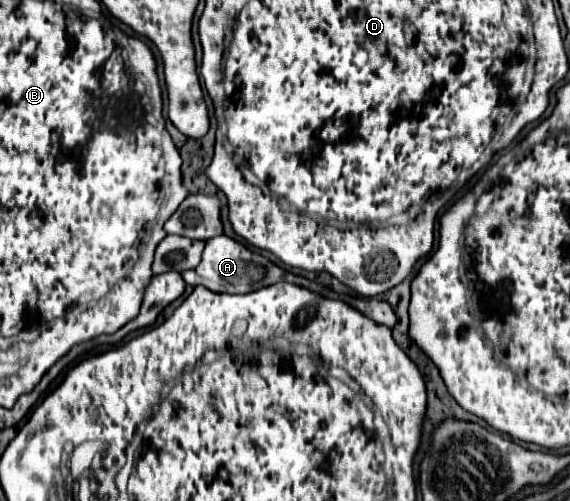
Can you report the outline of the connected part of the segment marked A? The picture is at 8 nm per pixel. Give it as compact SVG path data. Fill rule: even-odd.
M221 234L221 236L215 236L215 238L205 242L205 250L203 250L203 258L201 258L199 266L193 268L193 270L183 272L181 276L189 286L199 286L201 284L201 286L209 288L211 292L247 294L247 292L253 292L257 288L279 282L279 268L273 266L271 262L263 264L263 256L259 256L259 262L257 262L257 268L255 268L253 252L249 248L245 248L243 244L239 244L237 240Z

